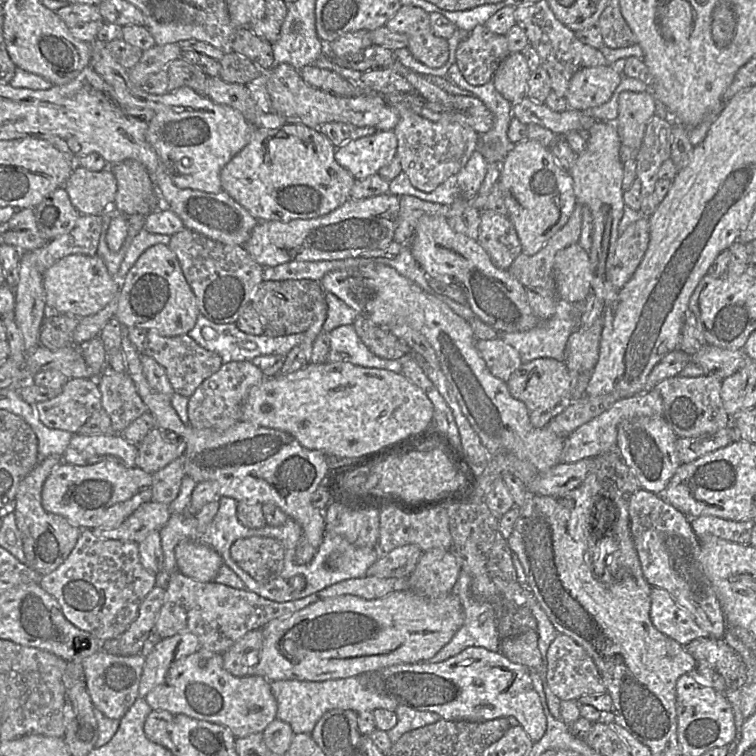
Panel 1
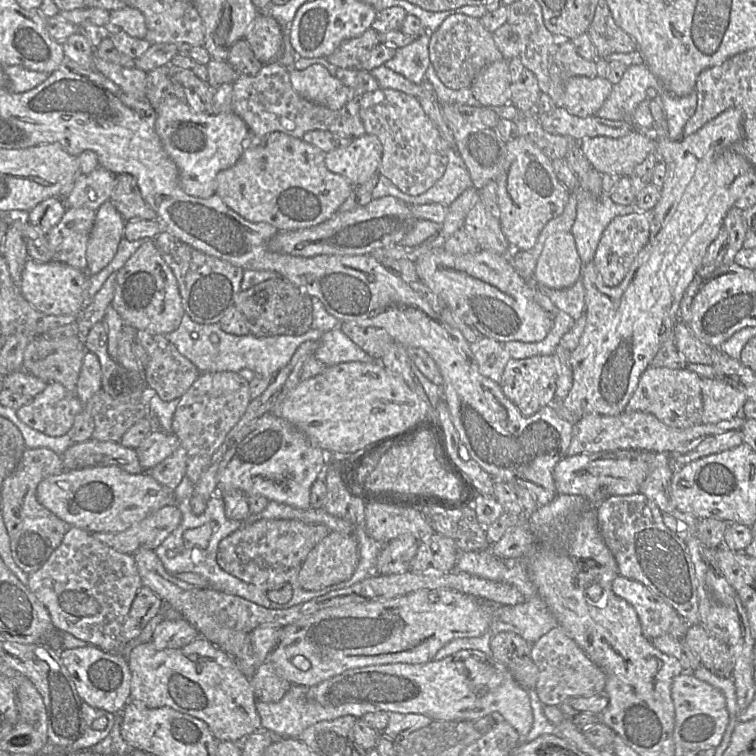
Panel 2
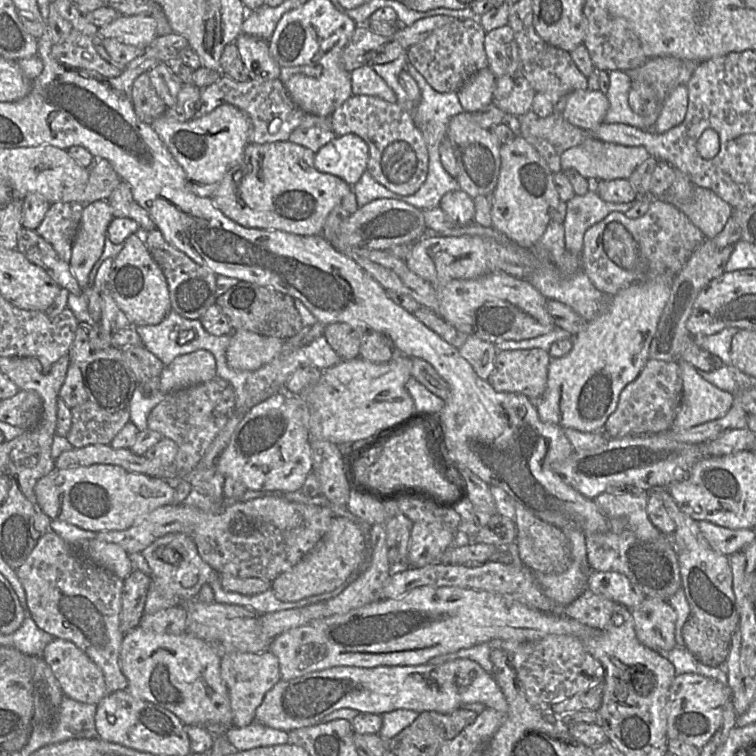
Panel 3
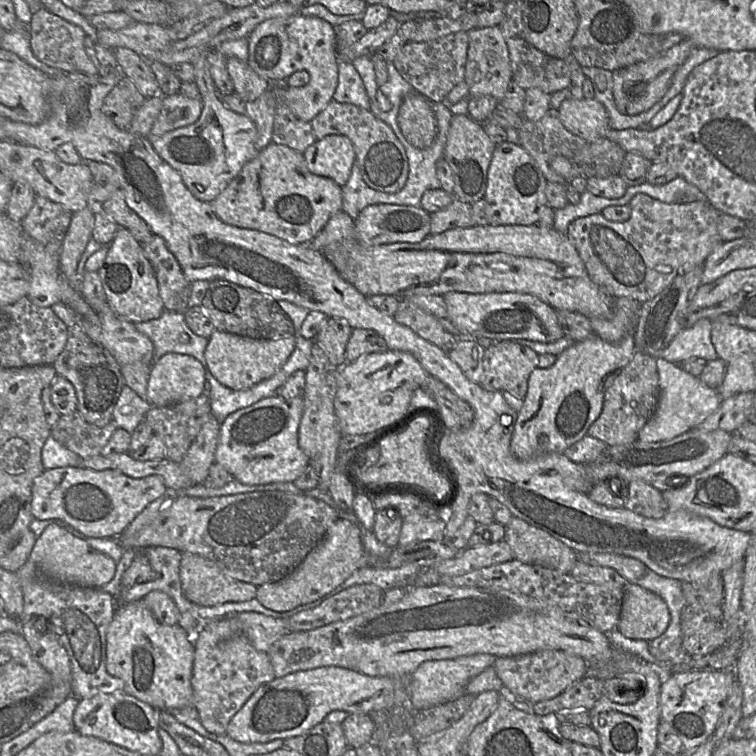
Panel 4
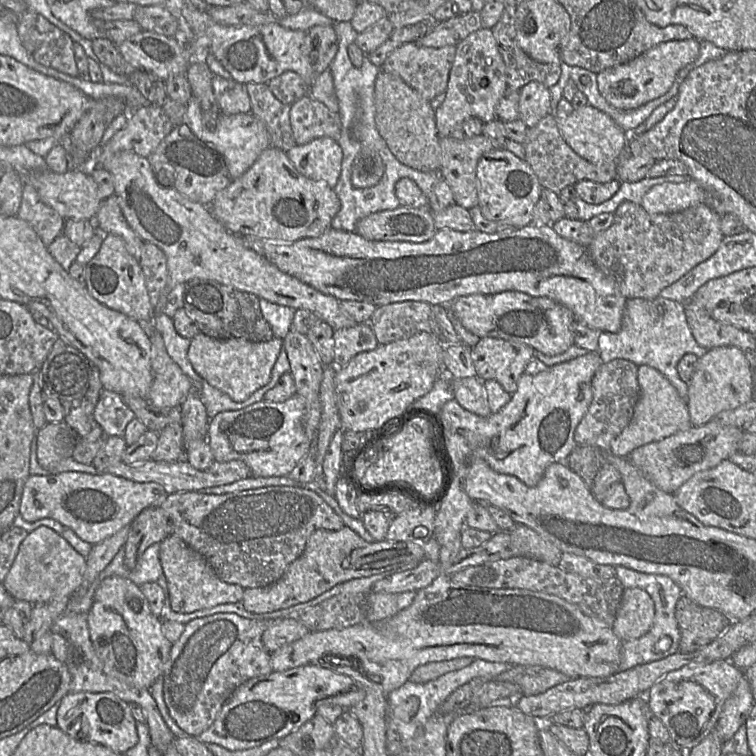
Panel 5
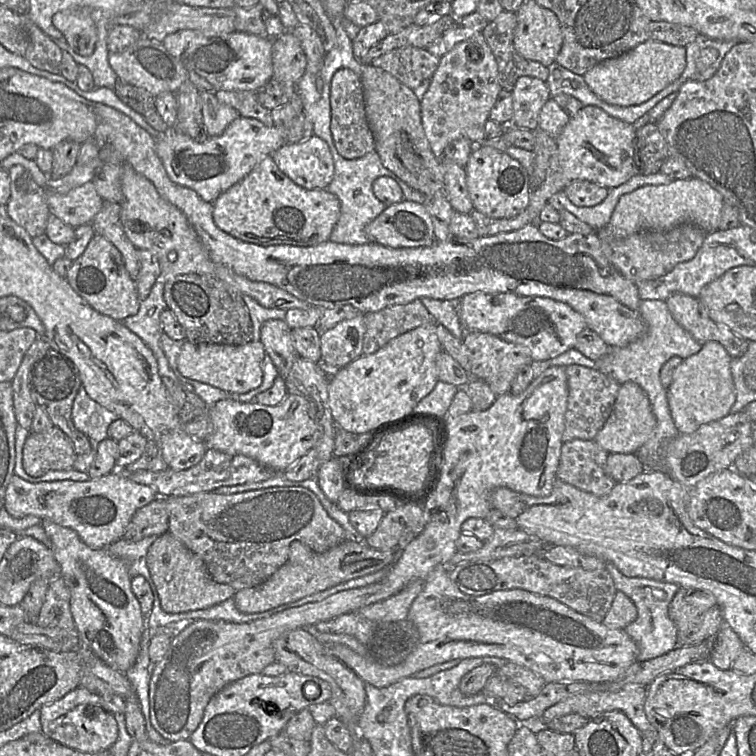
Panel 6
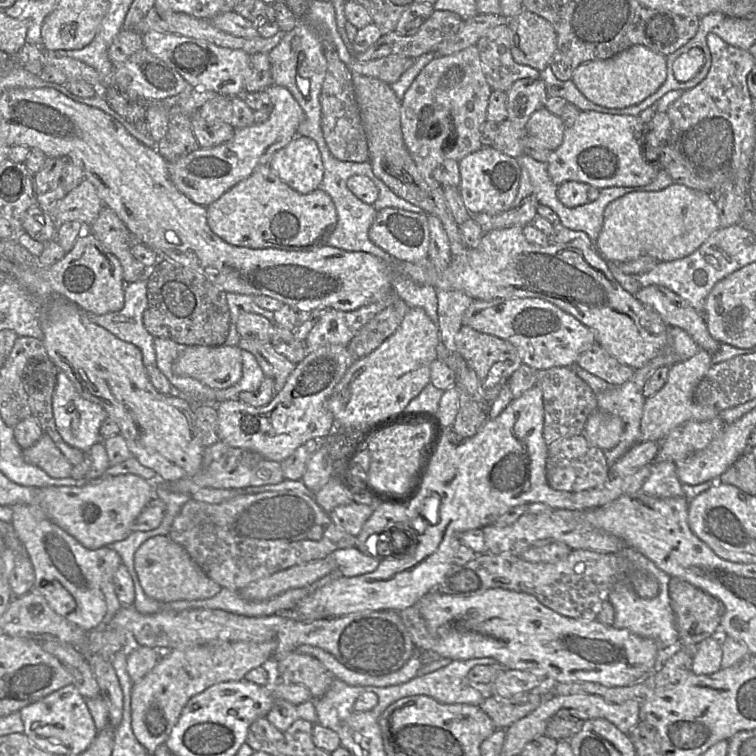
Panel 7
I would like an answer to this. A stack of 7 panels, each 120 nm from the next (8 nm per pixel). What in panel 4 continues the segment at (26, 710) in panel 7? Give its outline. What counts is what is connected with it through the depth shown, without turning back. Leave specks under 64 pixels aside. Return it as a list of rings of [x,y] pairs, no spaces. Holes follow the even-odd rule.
[[[125,691],[80,699],[73,715],[73,722],[75,731],[80,734],[98,737],[140,754],[159,755],[162,749],[158,709]]]

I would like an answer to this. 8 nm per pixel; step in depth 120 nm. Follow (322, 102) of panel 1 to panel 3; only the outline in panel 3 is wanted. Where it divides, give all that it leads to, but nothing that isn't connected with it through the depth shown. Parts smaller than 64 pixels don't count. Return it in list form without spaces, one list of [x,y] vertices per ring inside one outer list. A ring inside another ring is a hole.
[[[221,76],[219,80],[205,88],[184,84],[178,94],[176,105],[165,115],[174,117],[179,122],[186,122],[205,116],[222,104],[231,104],[248,116],[251,124],[250,141],[257,144],[286,141],[292,131],[300,125],[331,127],[329,116],[317,116],[300,109],[279,78],[267,81],[249,79],[238,82],[228,76]]]

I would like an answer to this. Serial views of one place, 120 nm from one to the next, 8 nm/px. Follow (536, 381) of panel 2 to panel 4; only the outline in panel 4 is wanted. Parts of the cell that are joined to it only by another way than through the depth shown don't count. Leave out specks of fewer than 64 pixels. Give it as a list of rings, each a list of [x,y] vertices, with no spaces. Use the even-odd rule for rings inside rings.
[[[514,340],[492,341],[483,354],[483,374],[480,384],[487,390],[507,390],[517,397],[524,398],[527,393],[528,378],[537,366],[538,353]]]

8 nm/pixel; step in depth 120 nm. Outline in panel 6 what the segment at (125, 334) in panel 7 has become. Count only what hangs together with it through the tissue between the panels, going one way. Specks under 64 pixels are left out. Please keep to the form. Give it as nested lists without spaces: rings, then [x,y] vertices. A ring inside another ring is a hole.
[[[160,274],[149,296],[141,301],[138,313],[124,319],[122,323],[152,351],[158,364],[160,376],[178,381],[159,342],[162,333],[160,316],[167,309],[164,300],[164,284],[166,281],[167,279],[162,278]]]

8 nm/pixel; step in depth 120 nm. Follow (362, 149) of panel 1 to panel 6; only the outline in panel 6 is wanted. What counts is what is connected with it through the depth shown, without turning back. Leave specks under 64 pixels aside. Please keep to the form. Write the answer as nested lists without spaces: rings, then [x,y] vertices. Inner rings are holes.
[[[315,135],[297,143],[285,143],[273,155],[277,167],[297,185],[327,189],[334,176],[334,161],[326,141]]]

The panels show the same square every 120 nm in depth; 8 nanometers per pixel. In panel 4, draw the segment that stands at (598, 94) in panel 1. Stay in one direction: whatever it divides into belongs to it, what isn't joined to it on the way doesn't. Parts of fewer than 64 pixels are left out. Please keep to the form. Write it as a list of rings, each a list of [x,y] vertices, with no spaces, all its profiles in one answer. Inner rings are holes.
[[[569,96],[558,111],[565,128],[588,141],[605,137],[610,128],[606,108],[594,98],[577,99]]]

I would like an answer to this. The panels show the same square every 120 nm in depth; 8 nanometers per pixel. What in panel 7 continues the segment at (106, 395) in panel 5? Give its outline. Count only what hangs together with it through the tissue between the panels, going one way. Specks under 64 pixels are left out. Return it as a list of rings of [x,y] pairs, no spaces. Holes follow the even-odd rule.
[[[62,371],[57,374],[57,383],[52,398],[52,409],[56,429],[68,445],[85,452],[87,455],[93,445],[102,441],[100,427],[109,415],[100,405],[81,397],[74,383]]]

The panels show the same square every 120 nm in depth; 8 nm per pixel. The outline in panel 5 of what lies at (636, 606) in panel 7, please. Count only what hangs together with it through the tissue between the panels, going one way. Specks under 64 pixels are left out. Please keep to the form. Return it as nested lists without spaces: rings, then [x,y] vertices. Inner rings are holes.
[[[614,566],[616,578],[625,589],[640,588],[652,597],[655,603],[655,618],[651,629],[642,637],[625,641],[622,645],[617,672],[629,670],[638,665],[658,661],[679,651],[681,634],[675,617],[676,603],[683,596],[681,587],[669,577],[658,574],[647,574],[633,569]]]

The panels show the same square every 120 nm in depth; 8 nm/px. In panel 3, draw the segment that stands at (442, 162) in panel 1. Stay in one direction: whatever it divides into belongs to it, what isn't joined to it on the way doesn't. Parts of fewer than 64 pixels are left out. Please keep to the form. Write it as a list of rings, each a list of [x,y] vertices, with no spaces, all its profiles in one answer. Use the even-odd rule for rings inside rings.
[[[352,95],[329,118],[335,135],[353,133],[367,143],[369,158],[366,171],[375,181],[399,195],[412,195],[419,190],[427,176],[428,151],[409,111],[398,103],[377,96]]]

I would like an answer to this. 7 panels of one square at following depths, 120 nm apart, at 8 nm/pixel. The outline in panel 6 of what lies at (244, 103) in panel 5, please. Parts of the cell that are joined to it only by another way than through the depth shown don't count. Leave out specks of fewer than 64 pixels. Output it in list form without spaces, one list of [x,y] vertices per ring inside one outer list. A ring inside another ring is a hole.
[[[201,91],[200,102],[208,137],[219,136],[234,120],[240,117],[236,109],[219,102],[214,91]]]

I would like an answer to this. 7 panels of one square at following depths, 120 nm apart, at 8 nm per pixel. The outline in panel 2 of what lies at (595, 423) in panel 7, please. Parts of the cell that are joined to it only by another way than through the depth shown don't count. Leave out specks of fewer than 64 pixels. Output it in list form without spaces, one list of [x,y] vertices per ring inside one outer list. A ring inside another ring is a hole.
[[[702,378],[701,424],[717,423],[741,415],[746,396],[718,378]]]

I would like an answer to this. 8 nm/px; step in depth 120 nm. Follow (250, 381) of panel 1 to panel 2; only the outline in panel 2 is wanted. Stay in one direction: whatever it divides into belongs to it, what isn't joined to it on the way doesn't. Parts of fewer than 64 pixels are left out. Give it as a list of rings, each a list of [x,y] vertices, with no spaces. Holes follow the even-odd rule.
[[[223,371],[202,373],[191,388],[180,398],[175,410],[171,433],[180,440],[187,453],[185,476],[195,485],[210,463],[213,455],[223,445],[229,432],[245,413],[250,401],[250,385],[246,376],[239,372]]]

